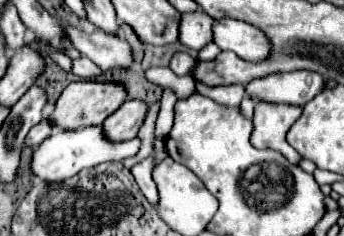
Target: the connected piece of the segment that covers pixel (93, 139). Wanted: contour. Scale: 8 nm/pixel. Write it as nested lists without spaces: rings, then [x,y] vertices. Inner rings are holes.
[[[101,125],[85,127],[81,131],[55,129],[49,139],[45,139],[41,145],[37,145],[33,149],[31,173],[45,183],[61,183],[85,167],[91,167],[91,165],[97,165],[103,161],[121,161],[125,157],[133,157],[135,153],[138,153],[140,146],[141,139],[138,136],[125,143],[107,141],[101,133]]]

